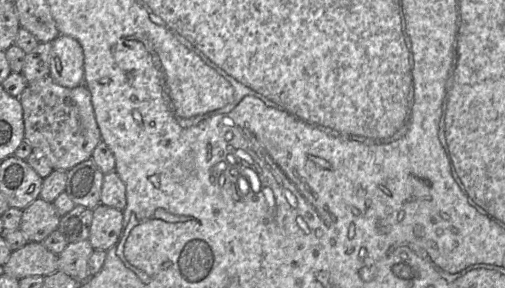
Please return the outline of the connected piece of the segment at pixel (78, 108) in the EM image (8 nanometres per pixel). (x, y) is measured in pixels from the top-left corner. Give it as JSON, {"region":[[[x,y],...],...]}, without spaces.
{"region":[[[50,76],[27,83],[19,96],[23,109],[24,141],[28,142],[34,152],[40,153],[52,165],[54,170],[69,171],[76,165],[92,158],[97,145],[102,141],[98,127],[91,93],[85,85],[67,88],[55,83]]]}

